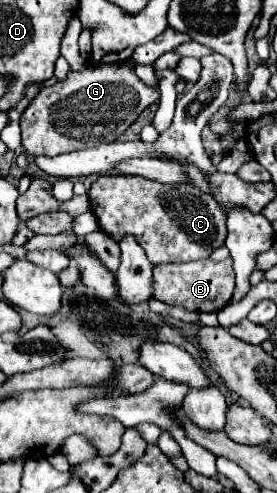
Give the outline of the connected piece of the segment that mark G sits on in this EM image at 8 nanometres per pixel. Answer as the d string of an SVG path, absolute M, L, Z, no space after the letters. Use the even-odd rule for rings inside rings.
M126 64L118 66L88 66L82 72L68 72L68 76L62 82L56 82L54 86L48 86L46 90L40 90L40 94L30 102L30 106L20 116L20 128L22 128L22 146L32 156L58 156L64 152L94 148L98 144L110 144L116 142L126 128L140 116L144 108L158 102L160 94L158 88L148 88L144 82L134 74L134 70Z

